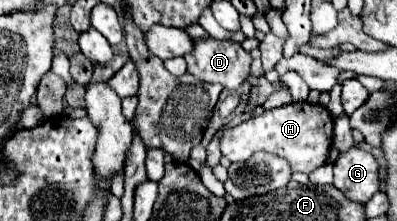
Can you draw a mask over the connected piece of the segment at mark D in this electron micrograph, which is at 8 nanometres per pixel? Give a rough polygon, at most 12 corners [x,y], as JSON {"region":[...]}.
{"region":[[197,39],[187,73],[237,89],[251,55],[231,41]]}

